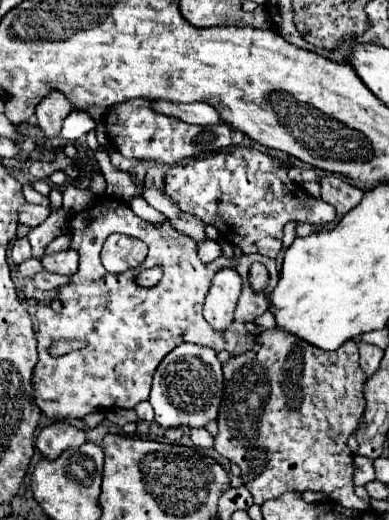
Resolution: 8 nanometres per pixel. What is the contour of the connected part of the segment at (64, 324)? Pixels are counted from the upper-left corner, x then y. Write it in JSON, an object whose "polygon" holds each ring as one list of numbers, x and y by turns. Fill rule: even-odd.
{"polygon":[[112,195,96,197,90,209,78,213,72,219,72,227,68,233,72,237,72,249,76,249,80,255,80,267,70,277,70,283,58,287,58,299,62,301,64,309,62,313,54,313,50,305,42,305,36,311,36,339,40,359,32,375,32,385,36,405,48,417,84,417,98,407,134,409,138,403,148,399,152,375,162,357,166,357,182,341,208,345,216,351,226,349,234,355,242,355,250,351,250,347,254,347,256,335,248,333,244,323,254,321,264,311,268,311,270,291,278,283,274,261,272,265,268,263,268,259,264,261,270,271,266,293,254,293,248,285,248,269,238,269,242,277,242,295,238,299,234,323,230,329,216,333,204,321,202,307,212,277,224,267,234,267,234,261,218,259,204,265,198,259,198,243,192,237,176,231,168,219,158,225,140,219,132,213,126,201,120,201],[78,221,86,221,84,229,78,229],[110,233,134,235,148,245,148,257,142,267,138,267,138,271,110,273,102,267,100,249],[154,265,164,267,160,283,154,287,140,287,136,283,136,275,142,269],[58,339,82,339,86,341,86,347,70,351,62,357,52,357,48,349]]}

